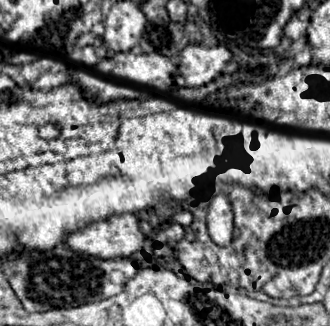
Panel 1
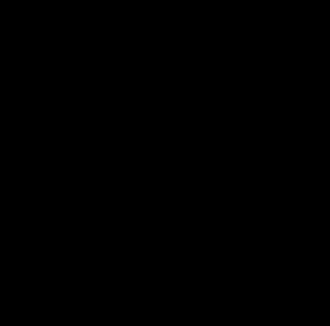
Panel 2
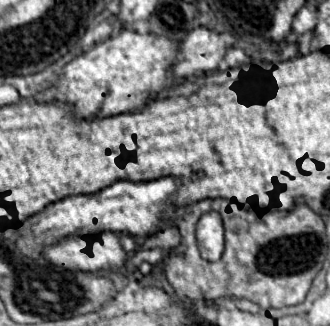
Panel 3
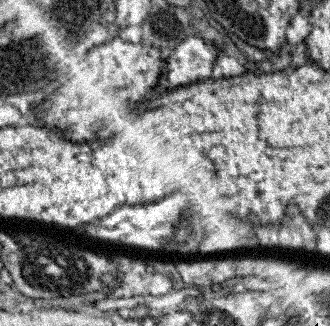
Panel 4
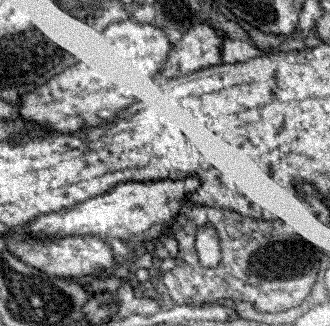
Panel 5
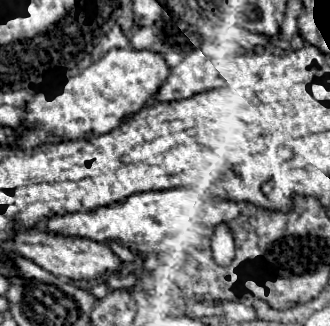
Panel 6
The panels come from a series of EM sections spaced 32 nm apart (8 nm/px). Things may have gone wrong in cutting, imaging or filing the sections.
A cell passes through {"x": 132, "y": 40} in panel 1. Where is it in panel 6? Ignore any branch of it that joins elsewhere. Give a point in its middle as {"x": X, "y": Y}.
{"x": 147, "y": 11}

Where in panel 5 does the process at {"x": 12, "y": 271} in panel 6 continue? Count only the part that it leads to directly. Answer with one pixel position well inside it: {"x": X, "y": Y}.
{"x": 28, "y": 301}

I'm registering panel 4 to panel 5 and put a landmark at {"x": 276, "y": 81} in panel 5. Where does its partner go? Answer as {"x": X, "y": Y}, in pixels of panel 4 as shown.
{"x": 261, "y": 106}

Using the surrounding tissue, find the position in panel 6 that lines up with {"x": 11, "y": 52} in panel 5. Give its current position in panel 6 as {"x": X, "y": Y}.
{"x": 26, "y": 55}

